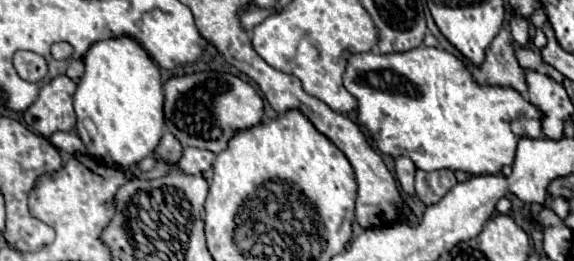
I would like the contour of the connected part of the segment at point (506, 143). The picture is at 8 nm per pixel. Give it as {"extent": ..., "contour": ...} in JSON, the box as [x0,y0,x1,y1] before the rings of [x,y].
{"extent":[344,46,542,174],"contour":[[[418,46],[408,52],[392,54],[350,54],[344,70],[344,88],[358,102],[358,124],[366,128],[378,150],[392,158],[408,156],[416,168],[432,170],[464,170],[468,174],[496,174],[502,166],[512,166],[516,144],[522,136],[542,138],[542,114],[512,88],[480,86],[474,82],[464,64],[440,48]]]}

